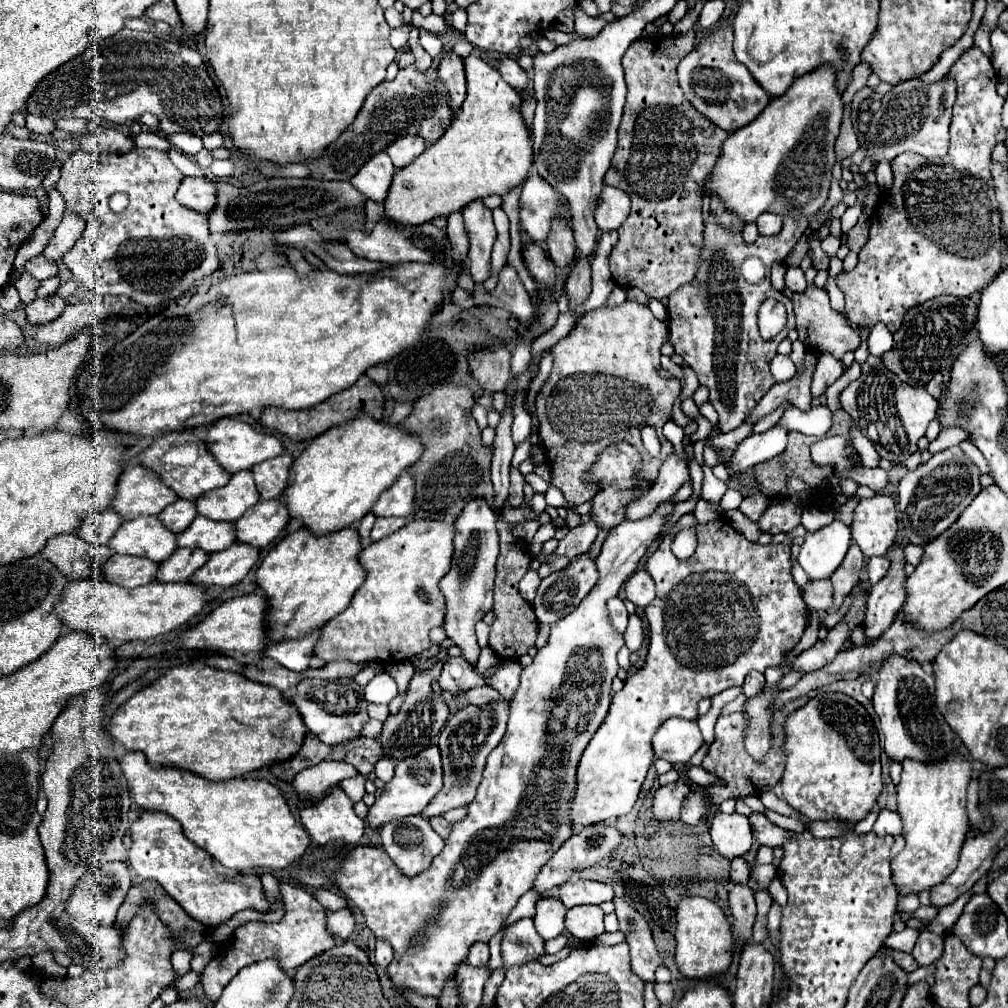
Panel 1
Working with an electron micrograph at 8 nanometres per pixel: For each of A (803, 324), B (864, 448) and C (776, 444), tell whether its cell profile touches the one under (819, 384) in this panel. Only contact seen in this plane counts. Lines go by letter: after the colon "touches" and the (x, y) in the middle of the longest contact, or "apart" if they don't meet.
A: touches (830, 354)
B: apart
C: apart

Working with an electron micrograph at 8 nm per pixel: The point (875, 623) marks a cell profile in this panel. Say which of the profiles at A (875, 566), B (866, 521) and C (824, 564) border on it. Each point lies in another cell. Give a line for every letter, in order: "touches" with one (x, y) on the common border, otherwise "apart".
A: touches (886, 572)
B: touches (890, 548)
C: apart

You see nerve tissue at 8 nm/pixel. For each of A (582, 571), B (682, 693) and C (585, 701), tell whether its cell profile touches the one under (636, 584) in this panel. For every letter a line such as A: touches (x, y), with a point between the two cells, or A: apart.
A: apart
B: touches (654, 585)
C: touches (626, 582)

